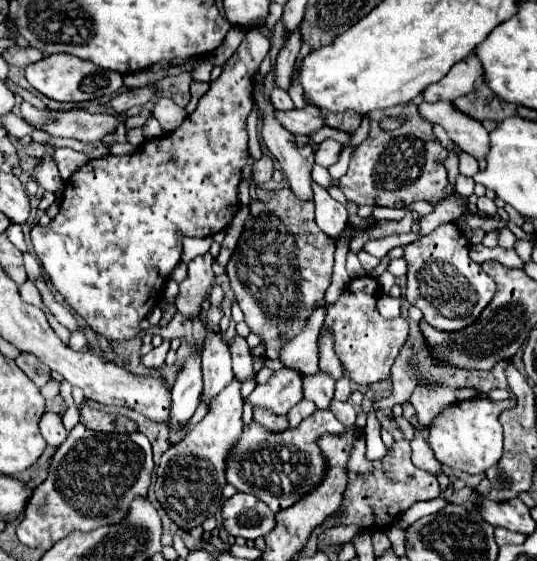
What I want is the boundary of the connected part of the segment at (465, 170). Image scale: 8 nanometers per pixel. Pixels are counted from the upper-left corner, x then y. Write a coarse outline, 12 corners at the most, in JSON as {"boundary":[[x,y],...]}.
{"boundary":[[460,152],[460,174],[474,176],[478,162],[474,156]]}

